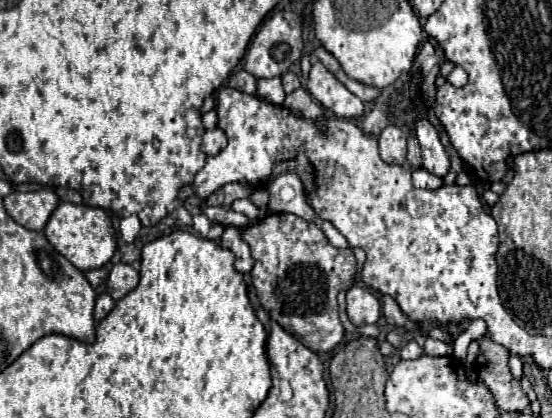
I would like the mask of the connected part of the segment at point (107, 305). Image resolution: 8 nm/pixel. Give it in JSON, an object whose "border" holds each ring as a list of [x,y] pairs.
{"border":[[[107,293],[99,295],[99,297],[97,297],[97,301],[95,301],[95,311],[93,311],[95,321],[105,319],[105,317],[109,315],[109,311],[111,311],[111,309],[113,309],[113,299],[111,299]]]}

